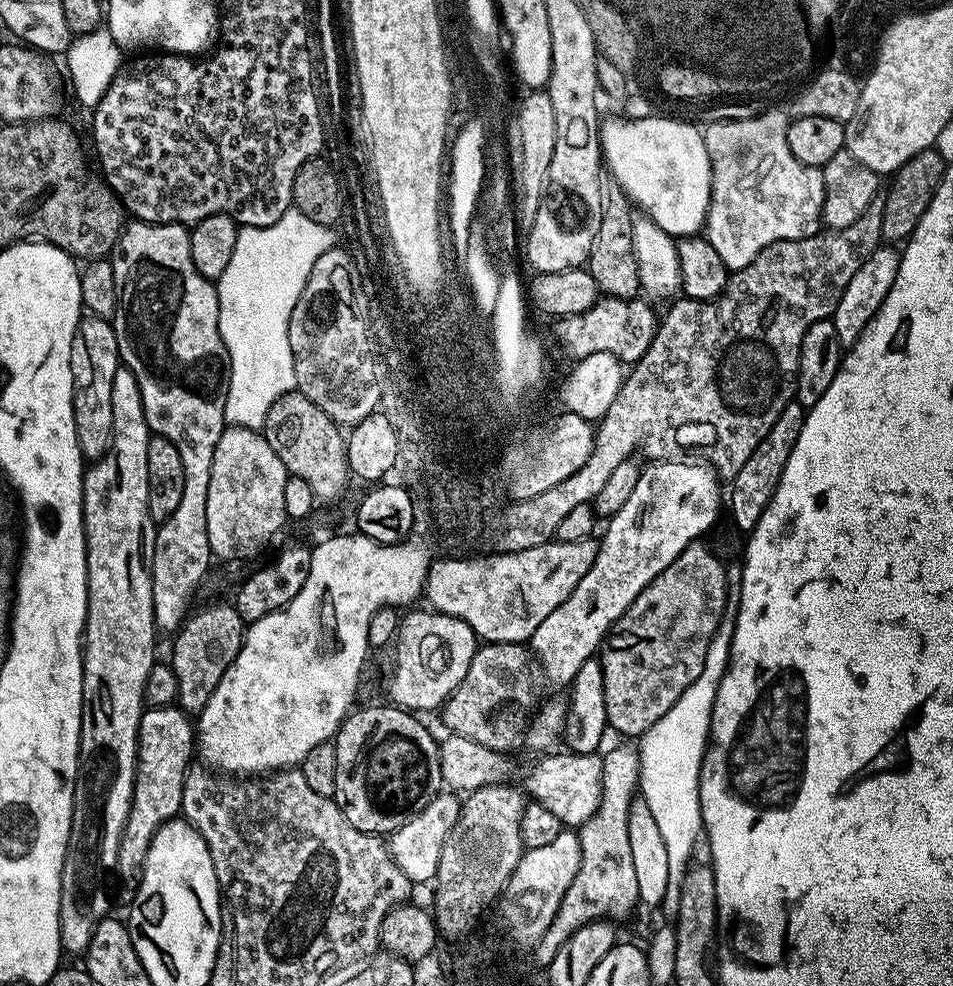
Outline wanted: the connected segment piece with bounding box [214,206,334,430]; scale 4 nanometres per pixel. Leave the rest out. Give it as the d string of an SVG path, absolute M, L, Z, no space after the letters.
M294 206L288 209L278 222L265 228L240 228L238 238L234 242L234 254L226 270L215 281L218 294L218 330L222 334L222 342L228 351L228 393L226 394L225 425L234 428L263 429L266 414L282 394L296 388L294 378L294 358L290 354L290 338L288 327L294 306L310 278L310 270L314 270L314 262L326 250L334 247L333 229L326 224L314 222L314 218L306 218Z

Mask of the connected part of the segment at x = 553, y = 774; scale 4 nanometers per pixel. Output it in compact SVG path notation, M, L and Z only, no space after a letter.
M596 754L590 756L564 755L541 755L539 757L541 760L528 772L526 792L535 803L546 806L546 810L550 810L554 818L560 820L561 825L579 826L585 824L596 813L600 805L600 795L604 789L602 759Z

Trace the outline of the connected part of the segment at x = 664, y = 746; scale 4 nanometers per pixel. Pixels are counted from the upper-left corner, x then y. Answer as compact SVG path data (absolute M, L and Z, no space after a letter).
M732 586L728 590L728 601L720 619L718 630L714 630L714 638L710 638L710 650L706 650L706 662L702 674L639 737L640 753L639 795L650 806L650 814L654 814L654 822L658 822L658 831L662 834L662 842L666 842L666 858L670 858L670 882L664 895L662 912L668 918L675 917L680 897L680 883L684 872L693 859L692 851L696 848L696 839L701 839L704 819L700 809L700 771L704 761L704 751L710 743L712 731L712 711L714 698L718 694L718 686L722 682L725 670L728 669L730 646L734 638L736 611L740 608L739 587Z

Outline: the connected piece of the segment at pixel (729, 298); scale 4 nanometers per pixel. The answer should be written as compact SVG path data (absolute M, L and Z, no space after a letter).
M878 194L870 202L870 206L866 206L863 214L854 222L850 222L850 226L829 231L827 233L829 236L817 234L801 240L783 240L766 246L766 250L762 250L762 254L758 254L758 258L754 258L754 262L750 262L750 266L737 268L729 275L726 286L715 300L705 302L703 300L680 298L672 302L677 302L677 304L670 305L668 313L665 316L663 313L659 317L656 333L646 350L646 354L642 359L631 365L630 371L625 375L624 385L618 390L618 398L614 398L614 406L610 406L610 410L606 410L604 417L598 421L598 427L595 429L596 445L589 460L576 473L570 474L565 481L558 482L556 486L551 486L550 490L545 490L542 494L535 495L534 498L509 503L509 508L504 512L504 521L500 524L500 533L496 536L497 549L500 552L521 552L522 550L530 550L539 544L549 543L555 537L558 526L562 523L562 518L566 518L566 514L570 514L570 510L574 510L574 506L592 504L596 499L598 490L602 490L602 485L609 480L610 474L614 471L614 466L618 466L623 460L633 459L636 453L632 452L638 451L639 448L649 456L647 459L652 462L663 462L669 458L679 457L681 455L680 448L701 448L705 456L703 456L703 459L711 465L721 481L731 482L735 480L738 470L742 470L742 466L746 466L746 458L750 458L750 454L754 454L754 450L762 442L762 438L766 438L770 426L774 426L774 422L778 422L778 414L782 414L782 410L787 404L793 403L796 395L796 376L800 372L800 347L806 330L810 330L810 326L814 326L814 322L827 320L831 317L846 290L846 286L850 286L850 278L854 278L854 274L858 274L858 266L862 266L862 262L866 262L866 258L870 258L870 254L875 248L881 247L880 235L882 234L883 213L884 197Z

